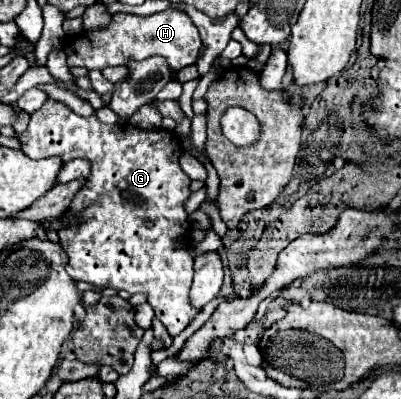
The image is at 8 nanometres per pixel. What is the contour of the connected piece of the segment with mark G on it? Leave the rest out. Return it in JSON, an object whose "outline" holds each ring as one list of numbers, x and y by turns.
{"outline":[[48,99,38,111,30,115,30,123,24,133,16,133,20,141,20,151,30,159,60,157,64,163,72,159,86,159,90,163,90,175,86,177,84,189,72,199,68,209,80,209,84,213,84,225,76,229,60,229,60,245,68,253,70,261,66,265,68,275,74,281,88,281,96,287,110,287,128,293,146,293,148,303,154,307,156,317,164,323,172,337,180,335,188,323,198,315,190,305,190,285,194,277,194,261,186,247,176,249,174,241,180,235,190,233,188,213,184,211,184,201,190,197,190,177,180,167,182,143,176,133,166,129,138,129,130,123,106,125,98,117,76,115,70,107,56,99]]}

